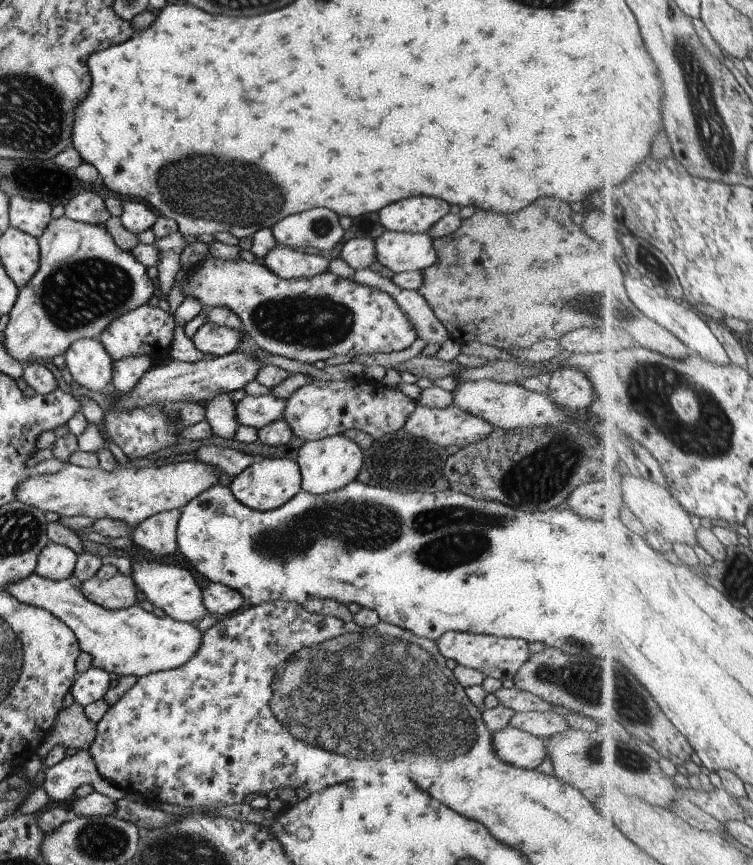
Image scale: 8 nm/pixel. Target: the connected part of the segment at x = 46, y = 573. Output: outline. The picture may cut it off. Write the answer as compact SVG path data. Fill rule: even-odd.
M48 542L37 555L34 571L46 579L66 579L74 571L76 556L68 546Z

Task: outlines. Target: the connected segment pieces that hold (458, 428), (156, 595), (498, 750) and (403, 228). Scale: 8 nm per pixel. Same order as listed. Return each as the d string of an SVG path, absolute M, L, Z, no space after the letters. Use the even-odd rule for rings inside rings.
M417 405L413 412L407 416L405 424L403 424L403 430L410 435L444 448L456 446L458 449L467 446L467 444L479 442L481 438L489 436L492 428L489 422L485 422L477 416L471 416L471 414L467 414L467 412L453 406L428 408L427 406Z
M137 555L135 560L130 560L130 577L145 596L144 600L162 610L172 620L195 623L207 613L203 606L202 592L188 569L173 566L169 562L163 564L157 560L147 560Z
M510 725L491 733L491 746L501 762L521 769L535 769L547 755L543 739Z
M407 198L379 210L379 222L386 231L426 233L447 214L449 206L437 198Z

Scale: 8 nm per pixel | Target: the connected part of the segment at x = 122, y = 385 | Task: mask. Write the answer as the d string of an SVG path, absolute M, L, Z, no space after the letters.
M145 355L128 356L119 361L112 361L110 387L122 393L130 391L149 368L151 362Z

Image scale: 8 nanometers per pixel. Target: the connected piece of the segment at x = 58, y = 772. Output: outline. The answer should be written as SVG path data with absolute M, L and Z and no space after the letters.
M79 749L72 755L66 755L59 762L50 767L43 769L43 783L42 789L50 800L55 802L63 802L69 800L71 794L81 784L90 784L94 791L99 794L108 796L112 801L120 799L123 796L123 791L107 782L95 768L95 763L91 759L91 755L87 749Z

